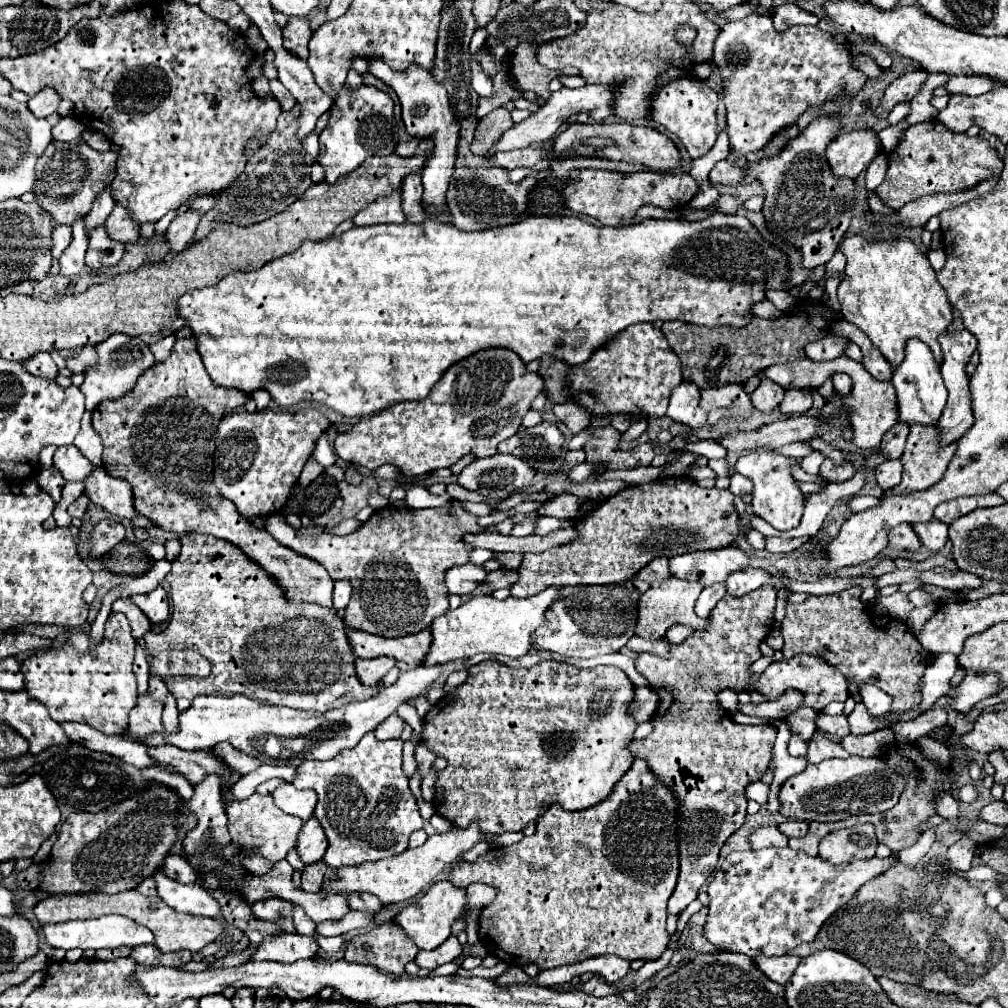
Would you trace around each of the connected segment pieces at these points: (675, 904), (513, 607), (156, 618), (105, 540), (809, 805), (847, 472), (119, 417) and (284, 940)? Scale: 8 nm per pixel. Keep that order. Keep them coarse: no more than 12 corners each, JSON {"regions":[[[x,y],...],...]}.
{"regions":[[[776,588],[726,594],[668,656],[638,652],[658,696],[632,740],[678,804],[668,914],[744,824],[776,726],[734,722],[774,624]],[[560,586],[480,594],[434,618],[426,666],[520,658]],[[164,588],[136,594],[132,602],[150,622],[164,622],[170,614]],[[118,520],[90,532],[90,558],[106,556],[124,540]],[[880,758],[808,764],[780,814],[836,822],[896,806],[904,778]],[[824,460],[820,476],[830,482],[844,482],[854,476],[850,460],[834,464]],[[192,336],[96,406],[104,470],[136,512],[236,544],[290,600],[332,606],[324,566],[214,486],[218,424],[248,394]],[[272,934],[250,960],[296,962],[312,958],[318,944],[310,936]]]}

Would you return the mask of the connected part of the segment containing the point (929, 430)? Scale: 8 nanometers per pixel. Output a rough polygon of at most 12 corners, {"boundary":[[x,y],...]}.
{"boundary":[[912,422],[896,492],[926,490],[944,476],[956,442],[936,424]]}

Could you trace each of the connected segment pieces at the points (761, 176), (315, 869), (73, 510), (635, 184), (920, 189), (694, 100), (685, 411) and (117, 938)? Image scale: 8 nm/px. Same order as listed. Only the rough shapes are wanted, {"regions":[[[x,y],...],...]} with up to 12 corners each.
{"regions":[[[818,116],[778,154],[720,160],[710,184],[754,176],[770,234],[802,268],[834,256],[856,182],[826,146],[842,116]],[[322,862],[304,868],[301,888],[308,893],[321,889],[326,866]],[[82,494],[68,507],[72,518],[82,519],[90,499]],[[582,170],[566,206],[604,226],[646,206],[684,208],[698,182],[684,172]],[[910,126],[876,194],[888,208],[1000,174],[984,138]],[[696,78],[656,94],[652,120],[690,158],[718,138],[718,94]],[[684,380],[672,390],[668,416],[692,428],[706,424],[700,388]],[[124,916],[40,924],[52,948],[152,944]]]}

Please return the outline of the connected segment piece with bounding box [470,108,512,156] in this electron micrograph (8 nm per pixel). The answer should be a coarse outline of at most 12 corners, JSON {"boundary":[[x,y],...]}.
{"boundary":[[506,108],[482,118],[470,146],[484,156],[508,130],[512,118]]}

